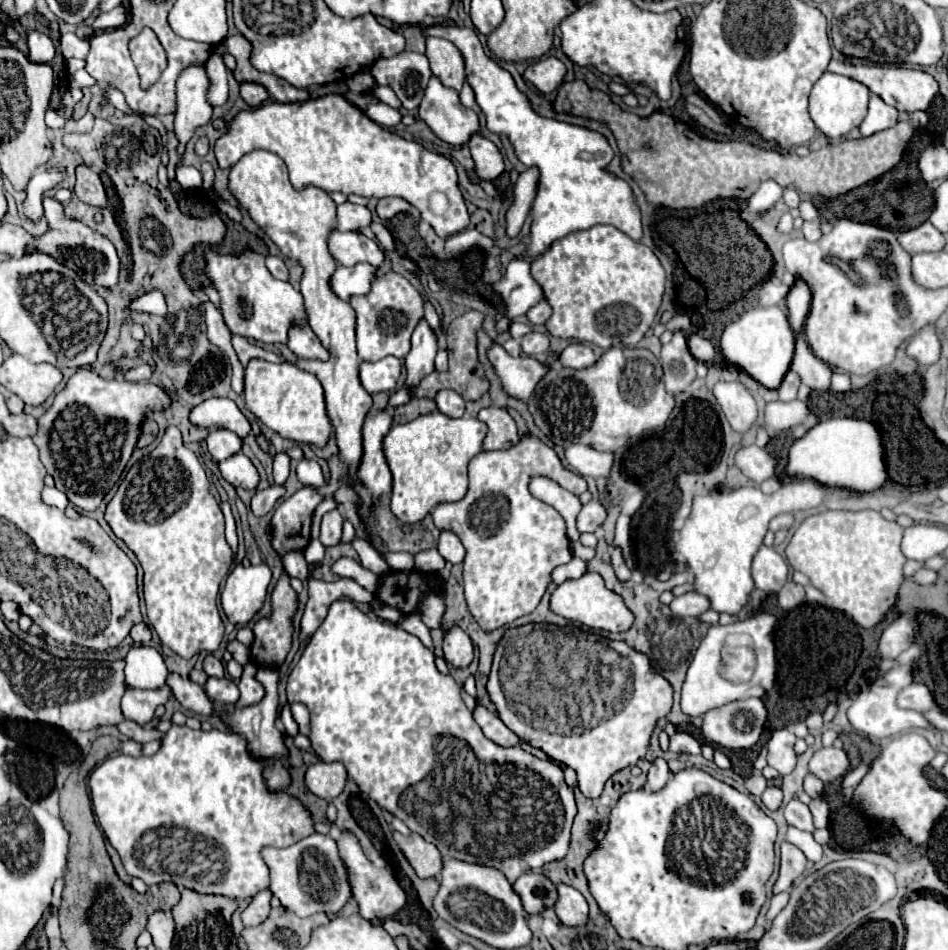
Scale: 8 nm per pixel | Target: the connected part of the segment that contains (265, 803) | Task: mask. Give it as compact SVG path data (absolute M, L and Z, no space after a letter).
M173 724L171 730L161 740L163 746L153 756L131 758L125 754L117 754L115 758L107 758L89 774L87 784L91 790L93 812L97 822L111 842L111 846L119 852L121 862L129 876L141 878L147 886L161 884L163 878L155 878L155 872L141 872L137 868L137 860L133 860L133 844L141 838L149 828L161 828L161 824L173 824L173 828L189 828L189 832L197 832L201 836L209 836L209 840L217 840L221 848L225 848L225 862L229 864L229 880L219 884L219 894L235 900L251 900L257 892L269 888L269 872L267 864L261 858L261 848L285 848L301 838L315 832L313 818L309 808L287 790L269 790L263 778L263 770L273 766L273 758L259 758L249 750L247 740L241 734L225 732L225 730L191 730L187 726Z

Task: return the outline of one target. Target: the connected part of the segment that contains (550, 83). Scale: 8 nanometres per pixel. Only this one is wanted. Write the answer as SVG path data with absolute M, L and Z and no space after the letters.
M553 56L549 58L541 58L537 62L533 62L527 70L525 70L525 78L541 92L541 94L551 94L553 90L557 90L565 78L565 64Z

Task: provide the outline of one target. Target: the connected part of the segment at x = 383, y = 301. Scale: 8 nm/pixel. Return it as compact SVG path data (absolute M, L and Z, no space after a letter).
M395 272L377 276L369 294L353 296L351 306L357 314L357 354L361 360L377 362L385 356L407 356L411 348L411 334L425 316L425 300L407 278Z

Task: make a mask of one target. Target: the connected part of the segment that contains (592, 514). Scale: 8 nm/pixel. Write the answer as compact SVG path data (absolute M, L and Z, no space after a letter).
M591 500L585 504L577 516L577 530L579 532L595 532L597 526L601 526L605 520L605 508L599 500Z

